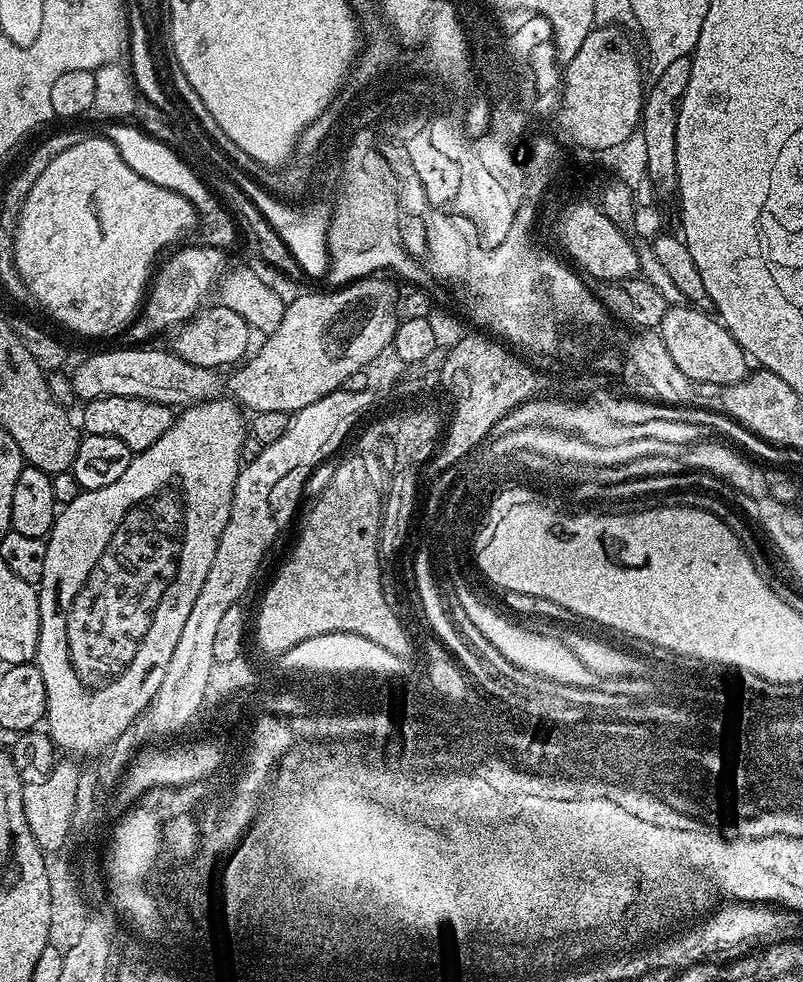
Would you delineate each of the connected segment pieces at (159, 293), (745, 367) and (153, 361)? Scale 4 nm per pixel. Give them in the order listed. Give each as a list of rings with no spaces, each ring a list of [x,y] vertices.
[[[191,244],[186,248],[176,251],[164,264],[163,262],[157,267],[155,274],[150,282],[150,287],[143,301],[141,311],[137,317],[128,326],[123,333],[122,338],[125,343],[146,344],[149,343],[156,334],[162,333],[168,328],[175,329],[194,318],[205,303],[204,298],[207,296],[211,286],[215,285],[217,278],[221,275],[224,264],[225,251],[216,247],[205,247],[199,244]]]
[[[687,303],[668,307],[658,331],[666,350],[670,352],[671,358],[674,358],[675,365],[697,385],[736,384],[750,371],[749,357],[742,350],[740,343],[715,315],[709,314],[703,308],[689,306]]]
[[[154,346],[121,347],[112,348],[109,352],[96,352],[86,357],[76,369],[71,369],[72,385],[81,401],[97,400],[103,396],[125,396],[183,410],[189,404],[215,400],[223,393],[220,391],[224,388],[224,380],[215,368],[191,365],[172,350],[163,352],[160,348],[152,348]]]

